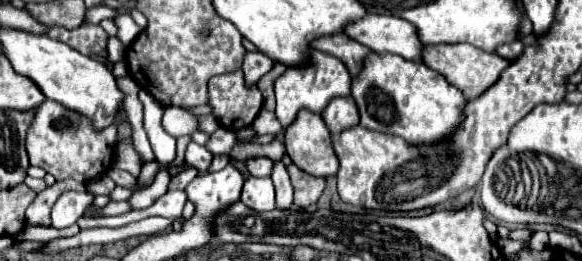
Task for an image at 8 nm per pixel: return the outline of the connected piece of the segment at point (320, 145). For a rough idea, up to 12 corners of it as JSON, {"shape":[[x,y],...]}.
{"shape":[[308,109],[284,131],[292,163],[328,177],[340,167],[328,127]]}

